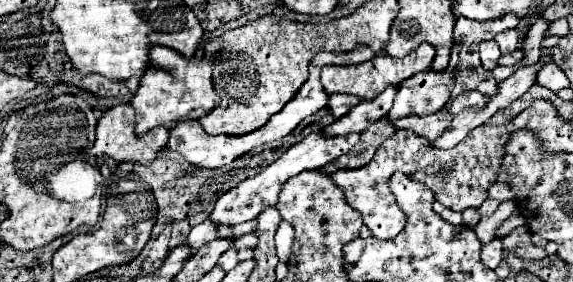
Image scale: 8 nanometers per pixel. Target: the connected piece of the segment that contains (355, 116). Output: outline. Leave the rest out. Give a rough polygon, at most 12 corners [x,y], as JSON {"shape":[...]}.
{"shape":[[394,87],[376,101],[358,103],[346,117],[324,127],[328,137],[362,133],[388,115]]}

